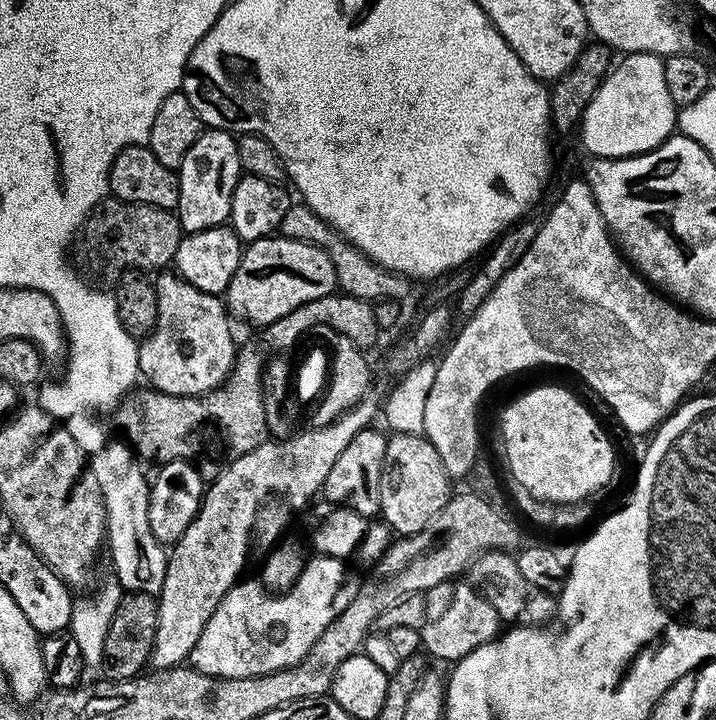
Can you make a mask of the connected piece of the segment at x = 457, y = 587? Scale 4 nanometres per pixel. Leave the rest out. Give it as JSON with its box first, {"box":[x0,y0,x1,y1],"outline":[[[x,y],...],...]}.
{"box":[420,582,502,660],"outline":[[[449,582],[434,586],[426,594],[428,613],[420,629],[423,651],[436,660],[461,660],[466,654],[478,650],[478,646],[489,644],[502,632],[502,621],[498,610],[490,604],[471,583]]]}

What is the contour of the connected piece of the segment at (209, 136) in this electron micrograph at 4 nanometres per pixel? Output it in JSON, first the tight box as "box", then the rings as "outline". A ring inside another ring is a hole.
{"box":[178,128,242,233],"outline":[[[208,128],[201,131],[194,146],[186,150],[186,158],[182,158],[182,166],[178,169],[180,178],[178,215],[180,227],[185,233],[218,228],[229,219],[234,186],[242,175],[236,142],[237,137],[231,131]]]}

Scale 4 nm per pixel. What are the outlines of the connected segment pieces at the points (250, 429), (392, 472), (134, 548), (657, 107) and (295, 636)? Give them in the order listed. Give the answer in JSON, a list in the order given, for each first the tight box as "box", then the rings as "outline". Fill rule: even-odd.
[{"box":[118,347,268,481],"outline":[[[241,347],[236,353],[236,361],[232,364],[232,373],[214,392],[208,392],[204,396],[171,396],[155,390],[133,391],[118,405],[120,424],[124,427],[123,435],[127,443],[139,455],[141,452],[146,459],[156,460],[155,462],[160,464],[168,464],[172,460],[195,461],[202,469],[205,481],[218,479],[225,464],[231,464],[235,457],[254,450],[259,444],[263,444],[268,436],[264,413],[265,363],[266,356],[258,349]]]},{"box":[379,432,453,536],"outline":[[[398,432],[388,436],[379,515],[393,533],[413,536],[420,533],[446,506],[453,495],[453,481],[448,475],[438,450],[419,432]]]},{"box":[86,436,168,596],"outline":[[[100,436],[86,448],[88,463],[92,465],[92,473],[94,478],[98,478],[98,486],[104,495],[104,509],[108,515],[106,542],[116,570],[114,578],[123,591],[156,596],[165,581],[168,554],[150,527],[149,477],[144,477],[143,470],[132,464],[133,449],[123,439],[120,440],[107,440],[106,437]]]},{"box":[578,52,678,157],"outline":[[[630,52],[601,81],[578,124],[589,157],[628,157],[649,152],[673,135],[678,109],[666,90],[664,60],[652,52]]]},{"box":[191,554,358,678],"outline":[[[316,554],[304,565],[304,573],[298,578],[296,585],[286,592],[273,594],[256,578],[245,579],[237,584],[226,594],[226,598],[222,598],[214,614],[210,614],[210,622],[206,622],[192,651],[191,667],[198,669],[202,674],[222,678],[254,678],[278,672],[283,668],[293,668],[315,646],[332,619],[342,614],[346,606],[350,606],[358,580],[357,577],[352,577],[348,567],[343,560]]]}]

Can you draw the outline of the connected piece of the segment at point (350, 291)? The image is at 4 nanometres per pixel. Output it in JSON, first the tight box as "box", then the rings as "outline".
{"box":[278,202,414,301],"outline":[[[294,202],[286,210],[278,229],[279,235],[291,240],[301,240],[307,244],[313,244],[324,249],[328,257],[334,262],[336,271],[336,283],[339,291],[345,292],[348,296],[362,298],[363,300],[398,300],[407,301],[408,291],[414,287],[413,281],[401,272],[391,272],[389,268],[383,268],[375,264],[365,252],[358,250],[349,242],[341,232],[335,232],[310,206],[303,202]]]}

